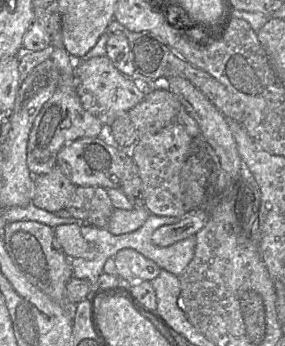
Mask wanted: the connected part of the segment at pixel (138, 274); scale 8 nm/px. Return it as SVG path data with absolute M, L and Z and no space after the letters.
M132 248L118 251L113 258L117 275L129 283L152 281L161 271L154 261Z

